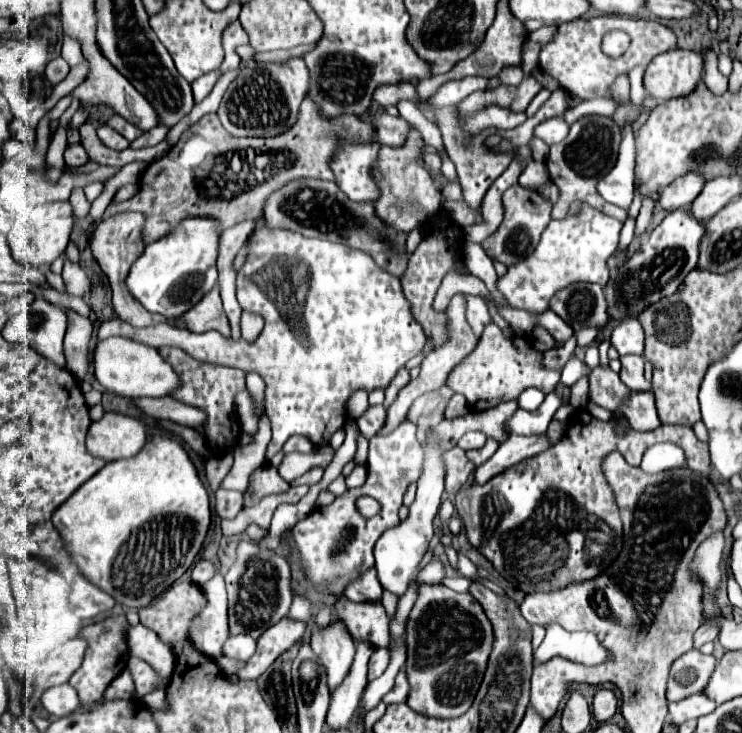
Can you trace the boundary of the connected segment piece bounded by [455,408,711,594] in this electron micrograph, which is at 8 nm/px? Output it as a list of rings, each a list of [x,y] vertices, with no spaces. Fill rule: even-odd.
[[[577,408],[567,424],[565,436],[553,448],[507,468],[483,486],[465,486],[455,498],[455,508],[465,526],[469,544],[479,550],[505,580],[525,594],[551,592],[571,582],[597,578],[611,566],[611,560],[619,556],[623,548],[623,526],[615,494],[611,486],[607,486],[601,468],[609,452],[617,450],[629,464],[639,466],[649,446],[658,441],[675,442],[683,448],[691,470],[705,476],[709,476],[711,470],[708,445],[697,440],[689,426],[662,424],[651,432],[629,428],[627,434],[617,436],[611,422],[597,420],[585,408]]]

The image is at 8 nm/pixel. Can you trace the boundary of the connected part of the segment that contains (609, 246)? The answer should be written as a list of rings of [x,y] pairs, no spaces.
[[[581,204],[577,214],[549,222],[539,246],[525,260],[509,266],[507,272],[497,278],[497,290],[503,294],[511,308],[543,314],[549,310],[549,300],[553,294],[571,282],[597,282],[605,286],[609,280],[607,258],[619,246],[621,226],[623,224],[619,220],[605,216],[587,204]]]

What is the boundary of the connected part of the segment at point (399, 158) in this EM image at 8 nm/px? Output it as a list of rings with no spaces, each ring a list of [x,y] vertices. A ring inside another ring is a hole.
[[[411,130],[404,145],[397,149],[381,146],[379,158],[375,160],[375,176],[373,178],[381,190],[381,196],[375,202],[377,216],[381,216],[383,222],[387,222],[393,230],[407,234],[413,228],[421,226],[429,216],[433,216],[435,212],[441,210],[443,196],[435,188],[427,170],[417,166],[417,160],[421,155],[421,146],[425,146],[421,136],[415,130]],[[409,214],[411,214],[411,218],[409,218]]]

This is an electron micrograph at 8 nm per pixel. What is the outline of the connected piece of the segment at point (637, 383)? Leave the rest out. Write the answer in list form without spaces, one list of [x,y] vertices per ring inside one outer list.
[[[629,354],[629,356],[621,356],[621,380],[633,390],[633,392],[639,392],[639,390],[649,390],[651,388],[651,382],[645,380],[643,376],[643,356],[635,356],[635,354]]]

